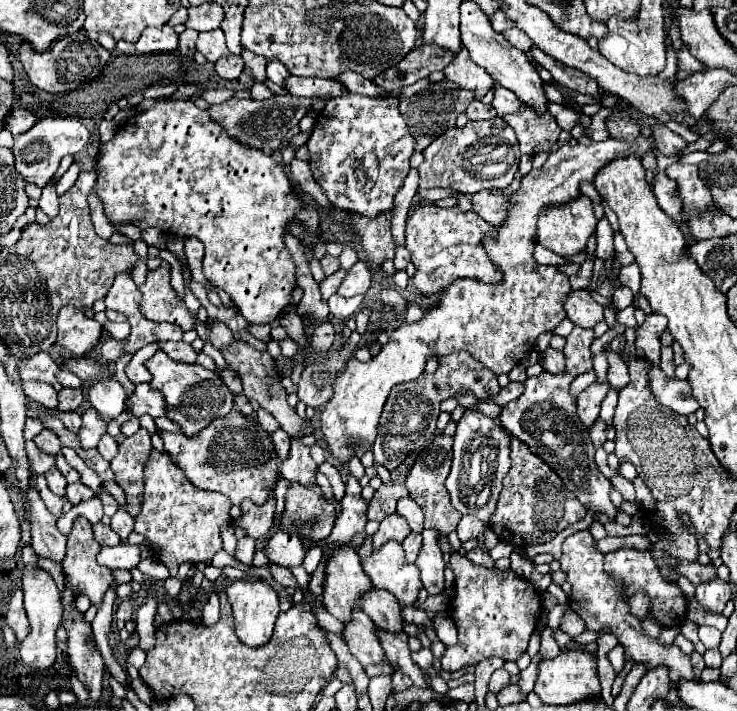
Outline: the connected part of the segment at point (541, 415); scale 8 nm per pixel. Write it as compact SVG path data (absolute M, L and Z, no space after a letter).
M575 326L573 332L567 336L567 344L563 350L567 358L565 372L563 374L541 372L539 376L527 378L525 392L503 408L499 420L501 426L513 436L517 436L521 442L525 442L531 448L531 452L543 456L543 460L561 476L561 480L577 496L577 500L581 500L587 508L607 514L609 520L615 520L615 506L609 500L611 482L599 472L593 460L595 448L591 444L587 428L575 416L575 398L569 394L569 384L573 382L573 378L593 368L589 354L591 342L593 342L593 330Z

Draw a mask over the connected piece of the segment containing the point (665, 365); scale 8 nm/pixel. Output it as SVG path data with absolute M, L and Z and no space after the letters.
M661 348L661 370L665 376L675 376L675 364L673 364L673 350L671 348Z

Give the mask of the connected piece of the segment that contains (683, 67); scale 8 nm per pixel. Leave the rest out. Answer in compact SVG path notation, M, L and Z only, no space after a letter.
M683 46L683 50L679 52L679 58L677 58L677 62L679 62L679 80L681 78L685 78L685 76L689 76L689 74L695 74L695 72L701 72L701 70L705 70L703 68L703 64L699 62L699 60L695 60L691 54L689 54L689 50Z

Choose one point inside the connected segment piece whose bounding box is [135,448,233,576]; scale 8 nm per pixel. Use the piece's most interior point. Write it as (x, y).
(181, 523)

